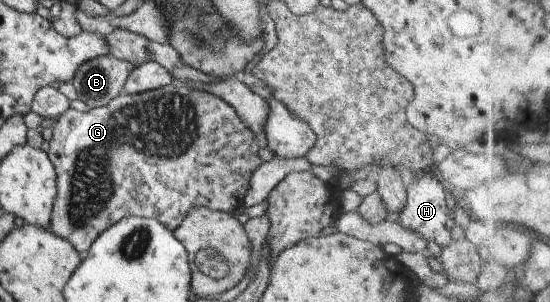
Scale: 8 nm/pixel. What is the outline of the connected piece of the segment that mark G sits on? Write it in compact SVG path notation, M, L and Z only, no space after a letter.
M172 85L144 91L138 94L119 94L106 105L90 108L86 113L79 113L74 109L68 109L52 123L53 135L48 141L48 151L45 155L50 161L55 172L55 197L51 206L49 216L49 229L53 235L64 239L77 253L84 253L90 248L93 240L103 233L108 227L117 223L120 219L130 218L153 218L165 229L172 232L185 214L195 206L201 206L208 210L219 210L230 212L238 210L243 204L252 173L261 165L261 158L258 156L258 143L252 131L240 120L236 111L228 106L222 99L207 92L189 89L185 85Z

